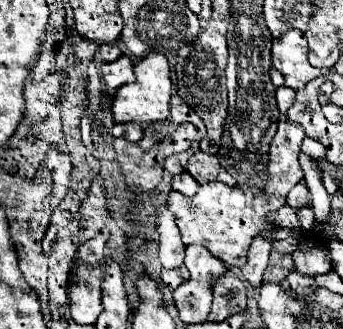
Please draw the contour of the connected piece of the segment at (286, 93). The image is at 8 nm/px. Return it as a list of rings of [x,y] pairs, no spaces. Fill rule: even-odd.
[[[282,85],[282,87],[278,87],[276,89],[276,101],[278,101],[278,111],[280,113],[286,113],[288,109],[290,109],[290,105],[294,103],[294,97],[296,97],[296,93],[290,89],[290,87],[286,87],[286,85]]]

